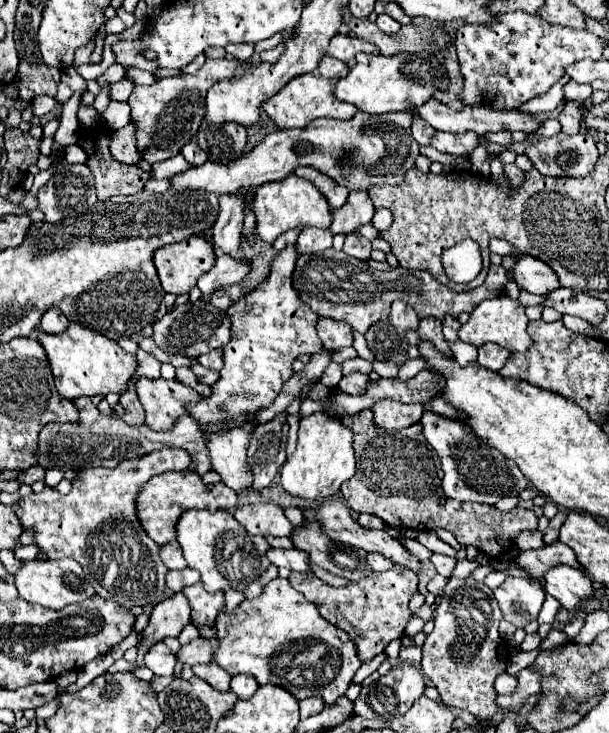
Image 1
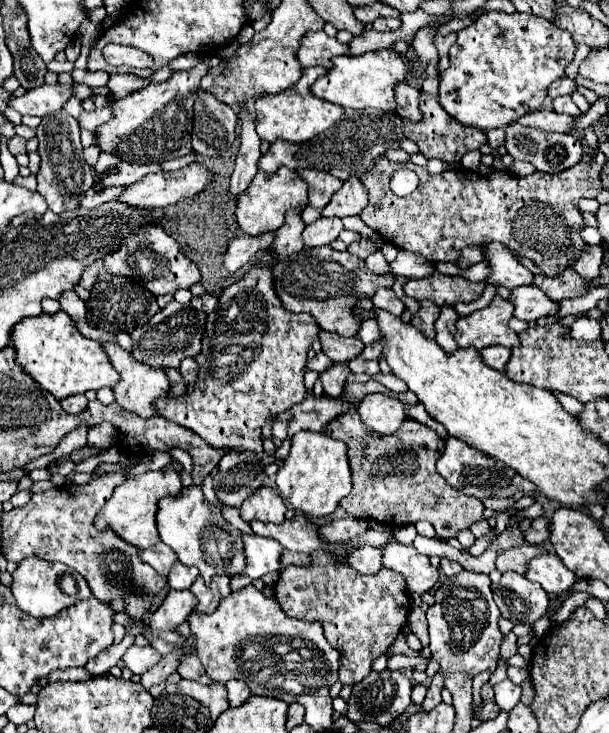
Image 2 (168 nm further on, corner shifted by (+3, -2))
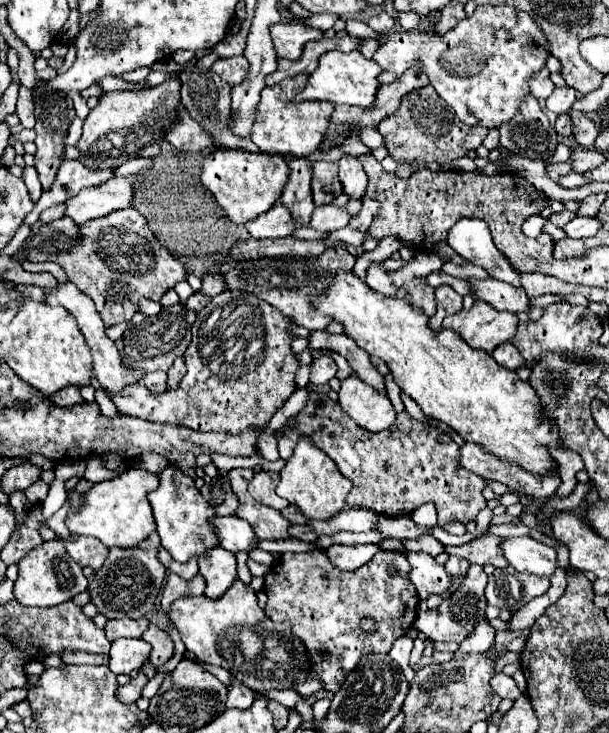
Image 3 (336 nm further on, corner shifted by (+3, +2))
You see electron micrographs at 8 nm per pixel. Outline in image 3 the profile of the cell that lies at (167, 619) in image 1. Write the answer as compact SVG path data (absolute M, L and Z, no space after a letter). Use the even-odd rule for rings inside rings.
M167 572L167 582L165 582L163 594L161 594L161 606L163 606L165 612L169 612L171 604L177 598L197 596L197 594L203 594L203 592L205 592L205 580L203 580L201 574L197 574L193 580L183 580L181 576Z

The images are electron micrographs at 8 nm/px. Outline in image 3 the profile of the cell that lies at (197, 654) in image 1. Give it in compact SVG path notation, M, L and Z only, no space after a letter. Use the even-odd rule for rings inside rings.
M139 672L129 684L117 688L117 700L119 700L119 702L125 702L125 704L135 702L135 700L141 696L141 688L143 688L145 684L147 684L147 678L145 678L143 672Z

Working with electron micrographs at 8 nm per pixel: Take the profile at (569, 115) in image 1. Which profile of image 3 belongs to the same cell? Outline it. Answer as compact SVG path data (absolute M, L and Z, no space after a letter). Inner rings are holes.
M561 86L555 88L553 94L547 98L547 110L555 112L555 114L565 114L571 110L573 102L577 100L577 90L571 86Z

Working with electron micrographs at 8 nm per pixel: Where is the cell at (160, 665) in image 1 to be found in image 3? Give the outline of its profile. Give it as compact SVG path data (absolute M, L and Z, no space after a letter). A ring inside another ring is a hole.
M117 638L109 652L109 670L113 674L129 674L139 670L149 656L149 642L141 638Z

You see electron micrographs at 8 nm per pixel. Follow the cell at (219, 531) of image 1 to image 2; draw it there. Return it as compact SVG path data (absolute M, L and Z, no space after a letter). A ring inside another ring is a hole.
M185 486L177 498L163 498L157 512L157 528L161 540L177 554L185 566L195 566L205 584L213 576L227 574L229 578L245 572L245 544L241 530L233 528L221 514L221 510L207 502L201 486Z

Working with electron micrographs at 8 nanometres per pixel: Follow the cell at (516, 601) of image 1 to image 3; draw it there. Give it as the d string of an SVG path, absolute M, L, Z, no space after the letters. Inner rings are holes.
M497 568L487 582L485 598L489 604L497 608L507 608L515 612L517 608L525 606L535 596L545 594L549 588L547 576L535 576L535 574L523 574L515 568Z

